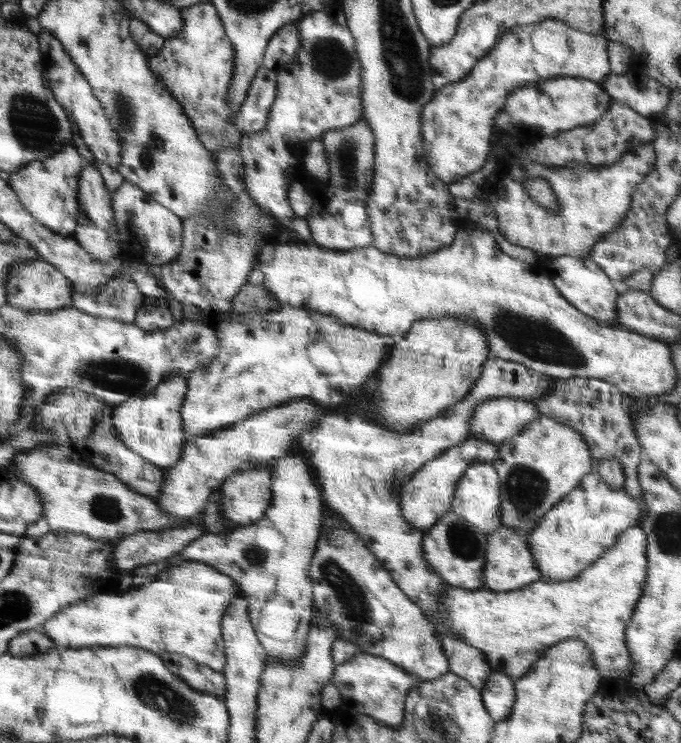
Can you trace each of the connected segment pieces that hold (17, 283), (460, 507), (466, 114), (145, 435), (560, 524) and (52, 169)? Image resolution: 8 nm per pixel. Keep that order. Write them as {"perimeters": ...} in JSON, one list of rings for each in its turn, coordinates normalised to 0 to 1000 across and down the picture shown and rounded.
{"perimeters":[[[[56,347],[53,353],[43,353],[41,357],[21,358],[19,367],[15,369],[10,406],[15,412],[23,412],[41,420],[106,415],[106,386],[107,381],[91,370],[85,361]]],[[[720,622],[690,626],[677,638],[673,647],[665,674],[662,676],[662,689],[683,697],[698,712],[712,717],[725,716],[725,713],[739,709],[733,657],[733,641]]],[[[803,24],[777,34],[758,34],[708,77],[675,109],[639,122],[618,153],[621,201],[627,222],[653,248],[674,244],[709,225],[728,174],[727,159],[744,129],[787,109],[819,104],[859,105],[881,110],[897,94],[887,35],[883,44],[859,44],[819,26]]],[[[251,503],[222,530],[160,548],[162,561],[176,583],[178,594],[229,627],[241,631],[256,627],[266,615],[276,588],[266,561],[266,546],[275,528],[276,514],[272,509]]],[[[875,631],[855,642],[819,678],[794,699],[790,709],[777,716],[777,739],[789,756],[794,781],[831,781],[849,775],[875,756],[909,719],[940,707],[941,681],[918,657],[894,655]]],[[[98,190],[93,201],[73,213],[44,218],[16,233],[13,249],[25,260],[35,279],[62,304],[93,318],[112,312],[115,300],[115,241],[123,225],[120,210],[112,203],[109,190]]]]}

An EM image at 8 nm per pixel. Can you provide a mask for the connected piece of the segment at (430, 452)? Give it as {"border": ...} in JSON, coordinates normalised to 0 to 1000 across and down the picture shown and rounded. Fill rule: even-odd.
{"border":[[[730,479],[722,480],[709,490],[700,515],[695,518],[684,534],[661,546],[642,561],[608,573],[605,579],[601,579],[601,583],[571,580],[524,557],[496,556],[485,549],[485,553],[479,553],[460,575],[449,577],[433,590],[427,607],[441,611],[449,622],[454,622],[463,646],[470,655],[474,678],[483,681],[486,686],[502,696],[502,700],[514,705],[526,724],[536,729],[537,738],[559,755],[559,762],[571,769],[584,791],[612,812],[623,826],[628,829],[631,837],[637,837],[640,856],[646,860],[652,880],[658,887],[659,904],[683,913],[693,923],[702,925],[705,929],[712,922],[714,915],[718,914],[718,907],[725,902],[705,873],[684,867],[671,853],[665,852],[665,848],[659,848],[653,843],[656,824],[651,821],[645,805],[661,786],[656,786],[624,758],[618,734],[624,713],[602,709],[602,704],[596,703],[596,699],[589,693],[586,659],[620,626],[689,590],[689,565],[698,546],[702,546],[705,541],[711,541],[717,536],[734,534],[752,534],[771,540],[790,538],[796,532],[802,532],[802,526],[808,521],[805,509],[806,505],[787,502],[759,487],[744,486]]]}

